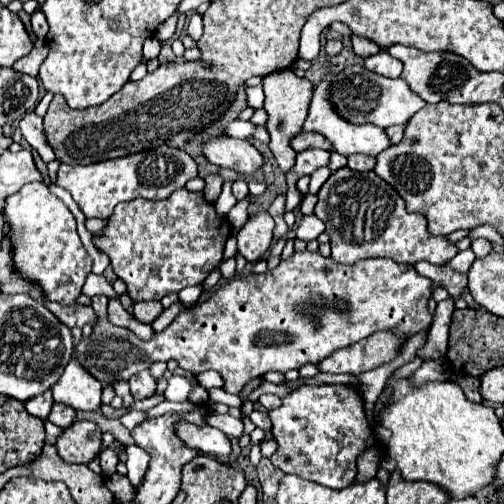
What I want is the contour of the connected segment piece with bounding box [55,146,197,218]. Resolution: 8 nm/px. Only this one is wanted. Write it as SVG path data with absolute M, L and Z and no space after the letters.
M159 146L155 150L143 150L131 156L103 160L87 166L61 164L55 182L71 192L73 200L79 204L79 208L87 218L109 218L119 202L135 198L165 200L195 176L197 176L197 164L185 150Z

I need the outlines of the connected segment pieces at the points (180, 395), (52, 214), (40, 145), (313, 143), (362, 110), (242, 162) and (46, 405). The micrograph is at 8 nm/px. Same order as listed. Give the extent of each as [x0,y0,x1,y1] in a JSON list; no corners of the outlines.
[[165,374,199,402],[3,182,91,304],[19,112,55,162],[291,132,333,152],[331,66,427,128],[203,138,265,174],[25,390,53,420]]

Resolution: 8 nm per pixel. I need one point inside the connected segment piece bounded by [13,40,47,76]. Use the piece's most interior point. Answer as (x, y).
(29, 64)

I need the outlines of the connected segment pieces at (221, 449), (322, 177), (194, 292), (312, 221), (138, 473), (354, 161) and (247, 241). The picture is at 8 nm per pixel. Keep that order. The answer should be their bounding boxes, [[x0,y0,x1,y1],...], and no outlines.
[[177,422,233,458],[309,167,331,194],[179,284,203,306],[297,214,325,242],[125,446,149,486],[349,154,377,172],[237,212,275,262]]

